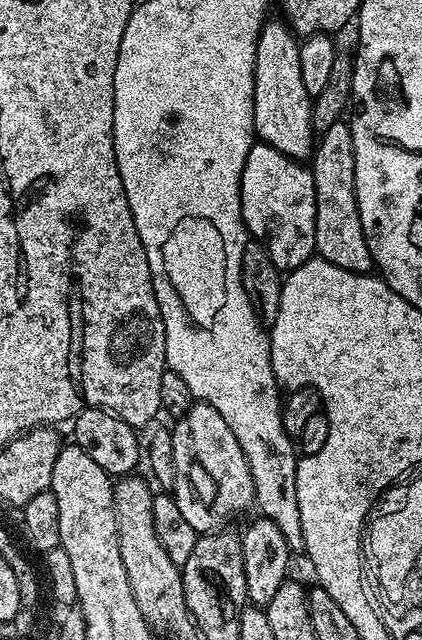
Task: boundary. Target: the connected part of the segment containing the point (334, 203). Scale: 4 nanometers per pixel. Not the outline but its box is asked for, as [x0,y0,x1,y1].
[309,120,373,274]

